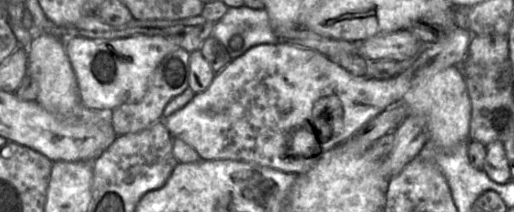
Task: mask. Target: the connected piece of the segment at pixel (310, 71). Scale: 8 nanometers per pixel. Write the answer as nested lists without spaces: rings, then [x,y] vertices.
[[[457,27],[447,38],[440,40],[436,43],[431,44],[420,54],[417,59],[414,61],[412,66],[407,69],[402,74],[399,74],[393,78],[387,80],[378,80],[373,79],[367,76],[358,77],[350,74],[346,69],[340,66],[337,62],[329,59],[323,54],[320,54],[318,51],[295,45],[289,42],[280,41],[275,45],[257,45],[250,48],[246,53],[241,55],[240,57],[233,59],[230,64],[221,72],[217,73],[211,83],[211,85],[202,93],[196,94],[195,97],[181,110],[175,112],[169,117],[162,118],[165,126],[168,131],[172,135],[173,138],[179,138],[193,147],[197,153],[200,155],[202,160],[237,160],[237,161],[245,161],[245,162],[253,162],[262,166],[271,167],[282,172],[293,173],[293,174],[303,174],[312,169],[316,163],[318,162],[321,155],[316,155],[312,157],[297,157],[293,155],[289,155],[289,138],[293,131],[303,126],[311,126],[317,130],[315,126],[311,123],[310,114],[314,114],[317,109],[320,110],[322,117],[324,117],[324,129],[321,128],[320,137],[318,135],[320,141],[320,150],[322,153],[331,150],[335,146],[345,142],[348,140],[354,133],[356,133],[364,124],[369,122],[375,116],[390,108],[395,104],[401,104],[404,95],[410,89],[413,80],[418,75],[432,75],[438,71],[444,70],[453,65],[460,65],[463,60],[466,58],[467,50],[472,40],[472,33],[466,29],[461,27]]]

